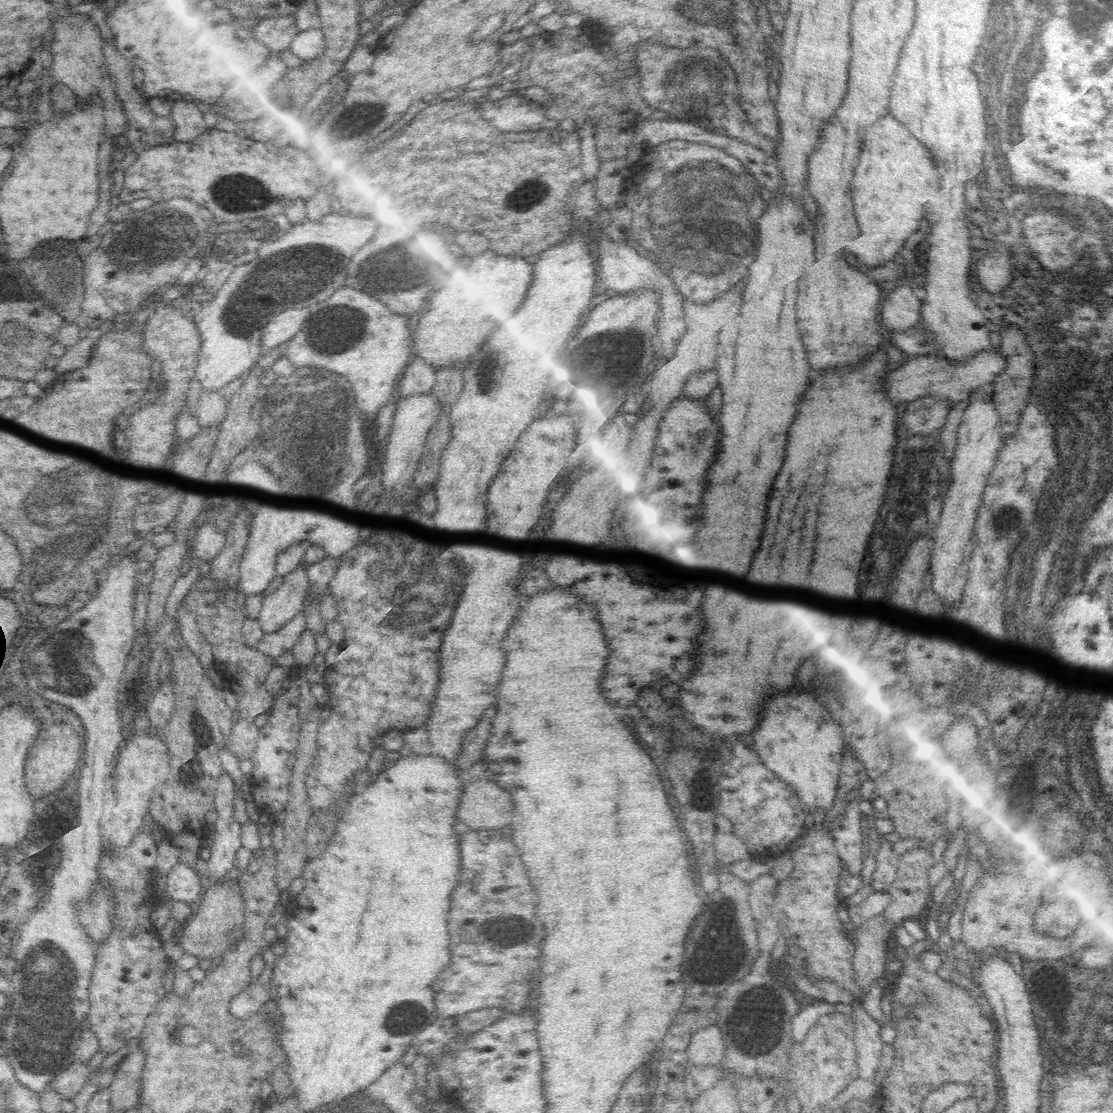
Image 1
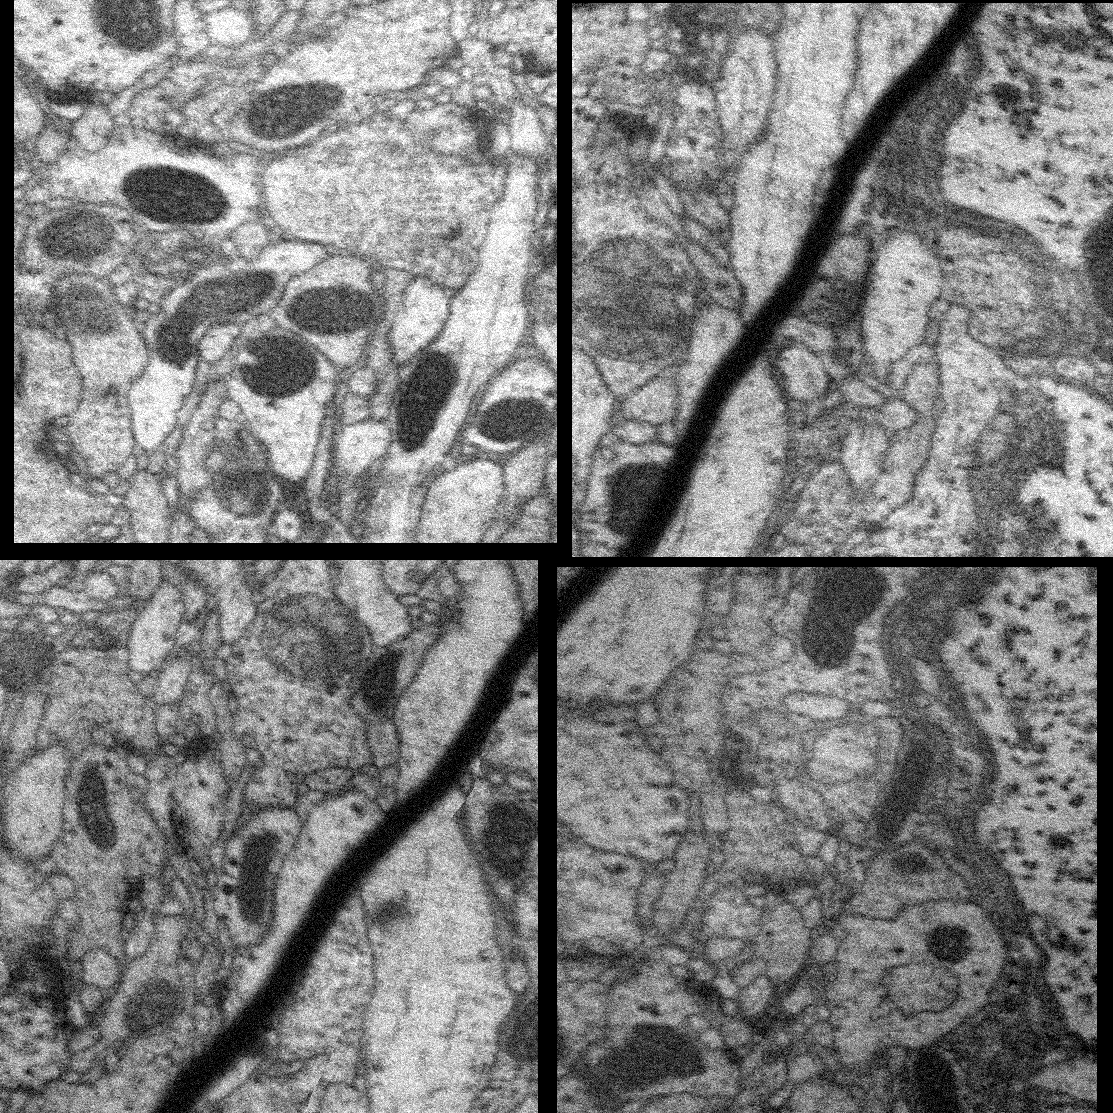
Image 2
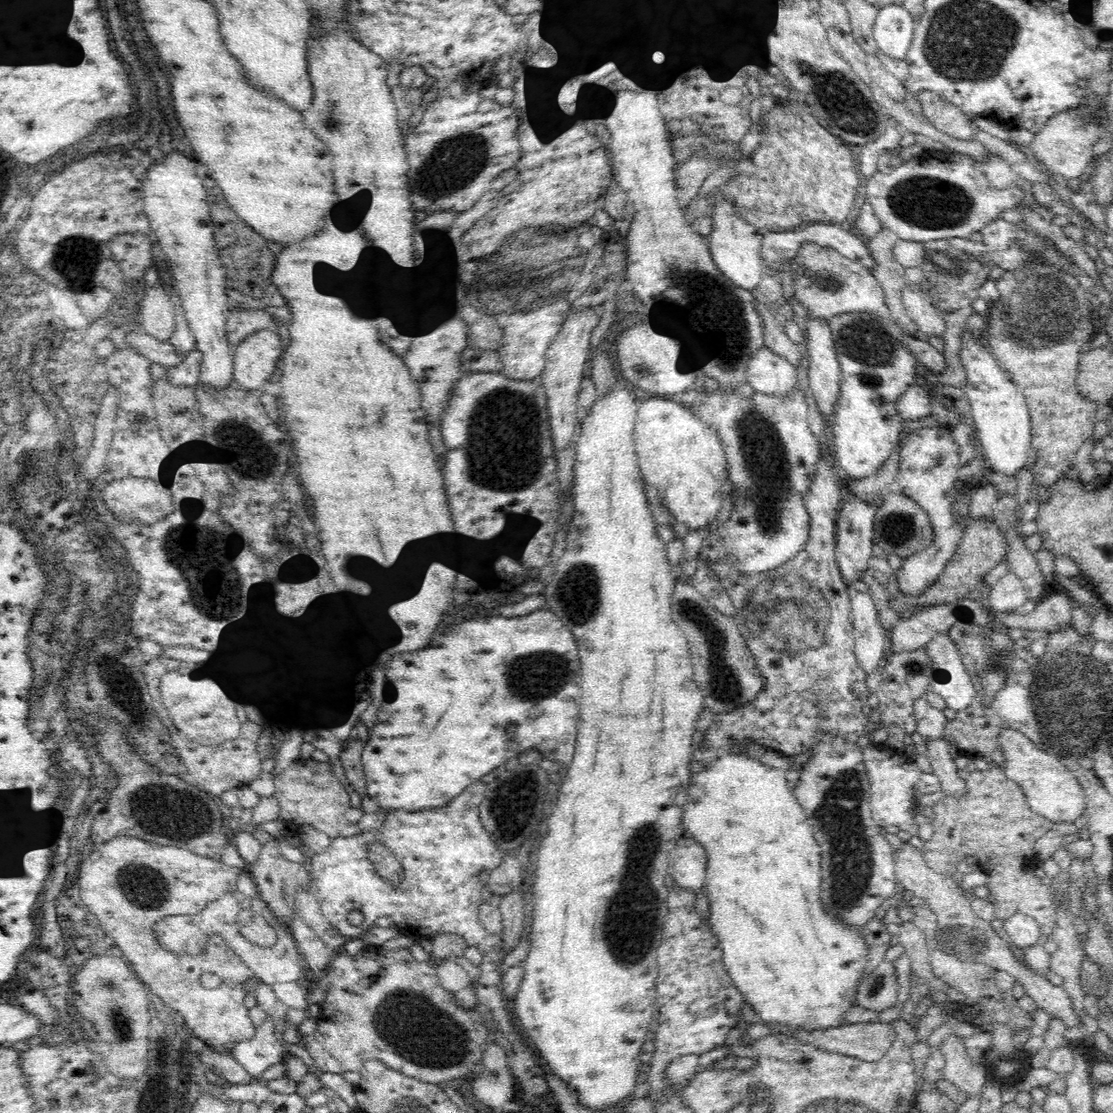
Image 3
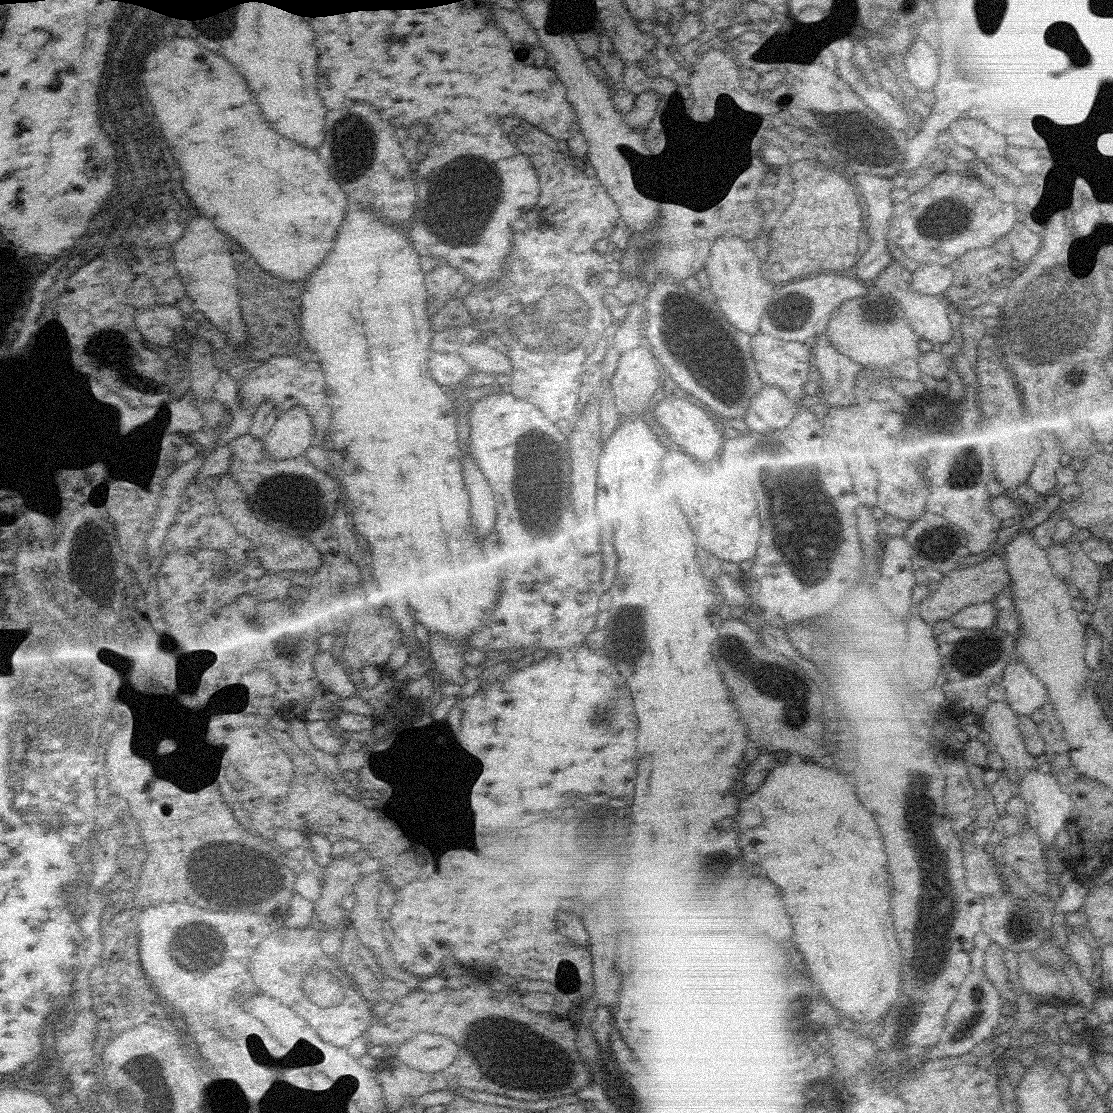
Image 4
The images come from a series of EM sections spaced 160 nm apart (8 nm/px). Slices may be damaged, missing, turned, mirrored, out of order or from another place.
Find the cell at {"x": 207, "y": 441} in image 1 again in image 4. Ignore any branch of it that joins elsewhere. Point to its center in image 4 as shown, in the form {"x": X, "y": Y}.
{"x": 967, "y": 587}

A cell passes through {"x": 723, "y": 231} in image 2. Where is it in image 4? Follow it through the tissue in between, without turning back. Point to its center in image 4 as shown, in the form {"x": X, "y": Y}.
{"x": 442, "y": 284}

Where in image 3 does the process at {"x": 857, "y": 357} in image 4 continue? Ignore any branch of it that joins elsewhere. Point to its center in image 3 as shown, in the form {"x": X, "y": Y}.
{"x": 827, "y": 283}

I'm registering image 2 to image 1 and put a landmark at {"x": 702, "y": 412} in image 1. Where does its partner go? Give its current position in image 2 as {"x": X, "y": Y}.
{"x": 655, "y": 463}

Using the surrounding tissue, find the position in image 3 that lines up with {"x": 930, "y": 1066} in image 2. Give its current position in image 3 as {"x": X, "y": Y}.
{"x": 165, "y": 1010}

